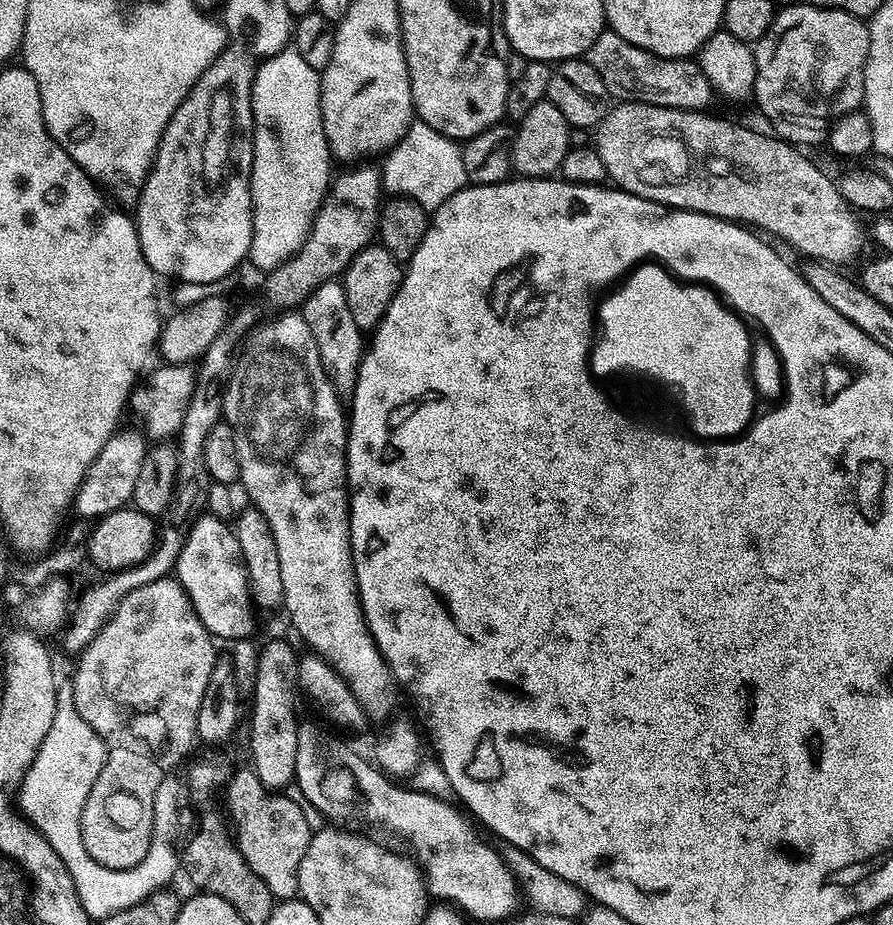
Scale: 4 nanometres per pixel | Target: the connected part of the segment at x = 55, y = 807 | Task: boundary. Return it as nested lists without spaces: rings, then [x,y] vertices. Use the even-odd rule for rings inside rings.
[[[57,687],[54,722],[50,722],[50,732],[28,765],[18,789],[18,808],[25,821],[39,832],[52,816],[68,816],[68,824],[72,824],[72,816],[79,816],[88,784],[92,784],[96,768],[103,766],[105,755],[104,741],[78,714],[71,687]]]

